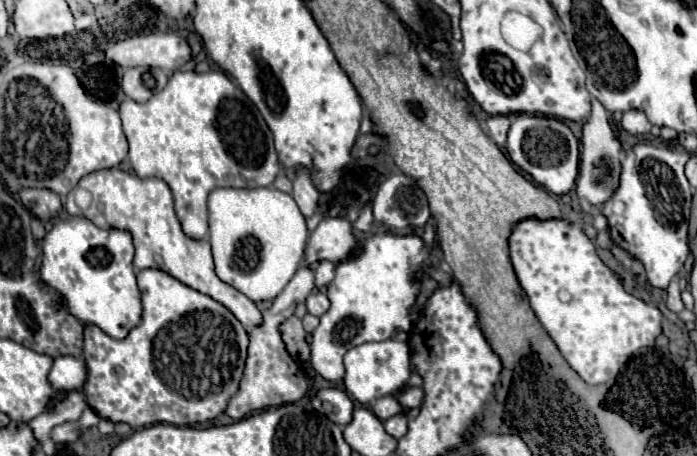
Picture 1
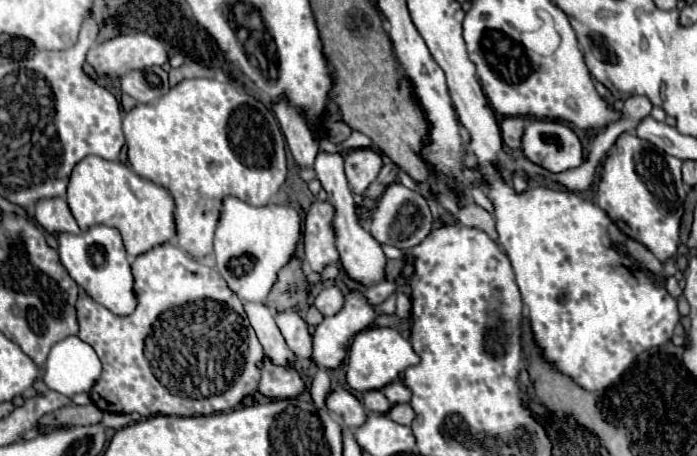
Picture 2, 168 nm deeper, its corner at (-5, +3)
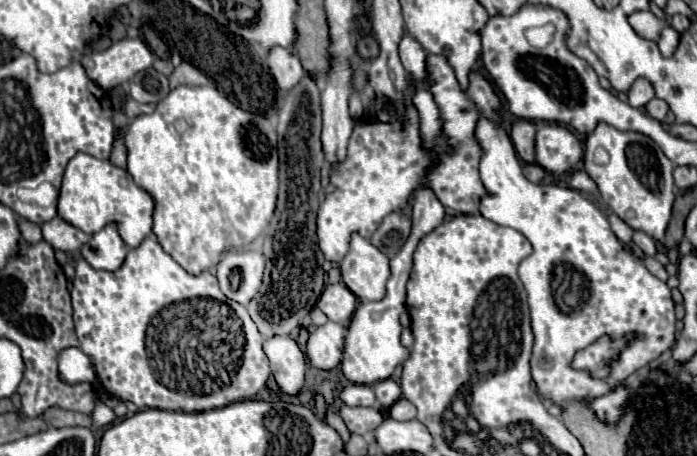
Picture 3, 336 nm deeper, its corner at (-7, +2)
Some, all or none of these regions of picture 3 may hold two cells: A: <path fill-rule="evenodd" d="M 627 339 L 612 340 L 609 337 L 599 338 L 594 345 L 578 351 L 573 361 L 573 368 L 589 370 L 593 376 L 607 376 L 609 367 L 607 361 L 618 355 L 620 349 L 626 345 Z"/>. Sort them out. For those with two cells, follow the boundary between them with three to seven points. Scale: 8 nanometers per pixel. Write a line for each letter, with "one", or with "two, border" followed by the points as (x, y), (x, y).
A: one

